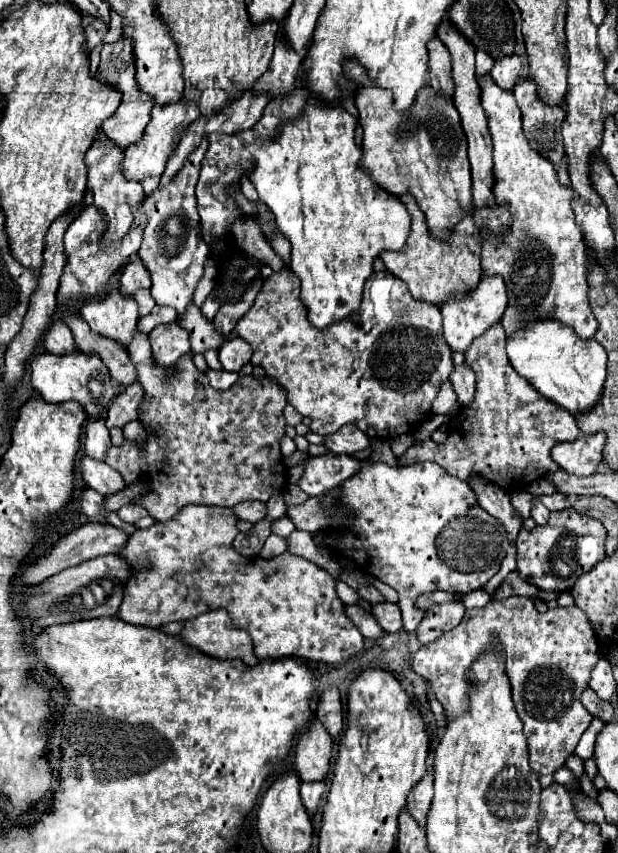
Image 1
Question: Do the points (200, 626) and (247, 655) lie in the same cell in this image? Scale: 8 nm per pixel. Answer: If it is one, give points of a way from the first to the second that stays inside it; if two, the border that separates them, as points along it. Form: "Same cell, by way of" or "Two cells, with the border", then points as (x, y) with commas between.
Same cell, by way of (205, 647)

